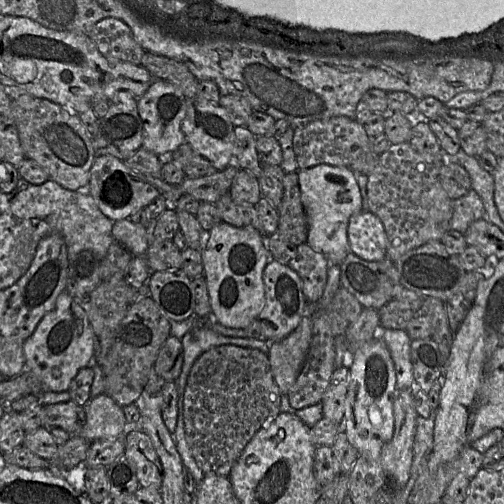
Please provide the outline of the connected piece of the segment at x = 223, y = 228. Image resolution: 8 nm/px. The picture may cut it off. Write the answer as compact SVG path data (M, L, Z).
M222 221L208 231L203 239L202 262L213 321L244 329L257 320L265 303L263 272L270 260L265 237L251 226L235 227Z

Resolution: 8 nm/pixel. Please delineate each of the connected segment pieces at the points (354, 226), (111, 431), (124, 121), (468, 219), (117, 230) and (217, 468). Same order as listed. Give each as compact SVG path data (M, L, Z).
M362 210L349 219L350 250L367 261L381 261L387 257L387 235L382 221L370 210Z
M105 393L90 398L84 409L86 418L78 434L90 443L123 434L126 424L123 409Z
M119 91L108 100L109 109L104 117L98 118L97 130L92 133L96 156L110 155L125 161L142 147L138 99L127 91Z
M473 189L464 196L453 199L452 206L453 215L450 221L450 230L465 233L472 222L487 218L483 202Z
M129 219L115 221L112 235L115 242L121 244L134 256L144 256L150 244L149 229Z
M221 345L213 347L206 352L202 353L193 363L190 373L187 378L187 384L184 391L183 400L183 415L184 415L184 425L185 425L185 436L186 441L191 449L192 455L204 472L204 474L215 474L224 477L228 477L230 471L236 462L236 460L241 455L246 444L251 440L255 433L261 429L266 423L268 423L273 417L280 413L282 393L274 381L269 357L258 349L254 348L242 348L234 345Z

